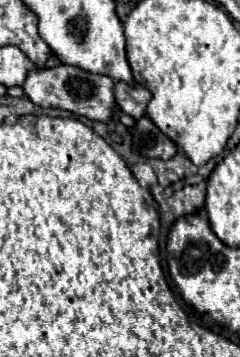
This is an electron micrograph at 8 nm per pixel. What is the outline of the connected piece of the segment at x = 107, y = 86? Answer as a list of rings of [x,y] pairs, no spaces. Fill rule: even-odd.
[[[57,65],[57,67],[45,67],[45,69],[33,69],[27,73],[27,79],[23,83],[25,95],[39,107],[55,107],[65,109],[75,115],[85,115],[95,121],[109,121],[113,119],[111,107],[115,105],[115,95],[111,93],[113,79],[97,73],[89,73],[79,67],[69,65]]]

